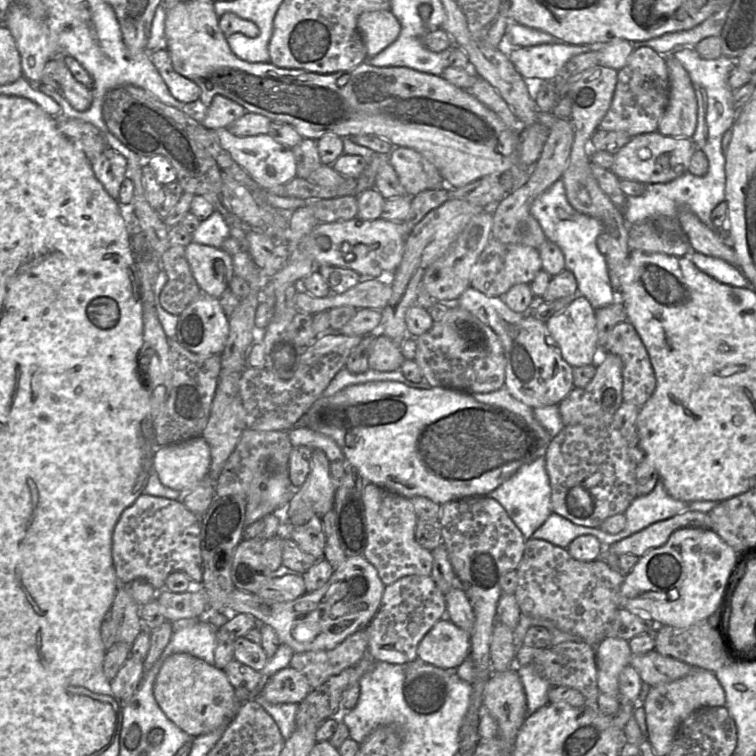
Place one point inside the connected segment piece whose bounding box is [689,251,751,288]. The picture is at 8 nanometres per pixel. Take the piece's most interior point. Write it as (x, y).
(723, 272)

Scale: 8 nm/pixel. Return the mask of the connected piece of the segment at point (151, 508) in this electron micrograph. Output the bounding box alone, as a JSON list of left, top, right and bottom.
[111,493,201,590]

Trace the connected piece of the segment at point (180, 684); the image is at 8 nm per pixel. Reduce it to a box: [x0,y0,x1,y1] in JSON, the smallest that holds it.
[153,653,242,738]

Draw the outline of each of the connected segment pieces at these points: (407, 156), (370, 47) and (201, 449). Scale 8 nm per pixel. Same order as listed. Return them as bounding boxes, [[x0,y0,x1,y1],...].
[[388,147,447,195],[357,10,401,58],[153,436,210,492]]

